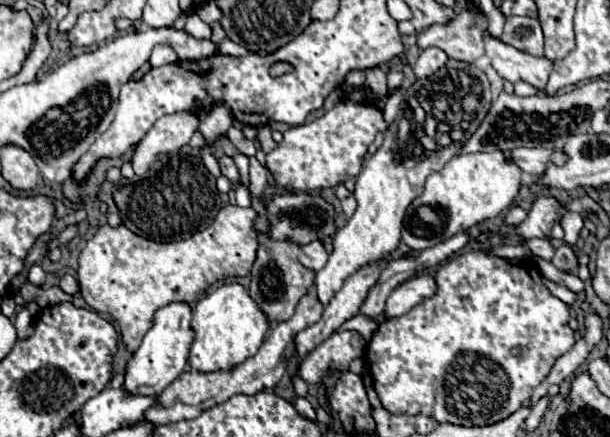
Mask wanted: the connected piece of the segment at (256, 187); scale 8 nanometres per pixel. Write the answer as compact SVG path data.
M250 157L250 193L260 193L264 195L266 183L268 183L268 175L266 175L266 167L262 167L256 157Z

